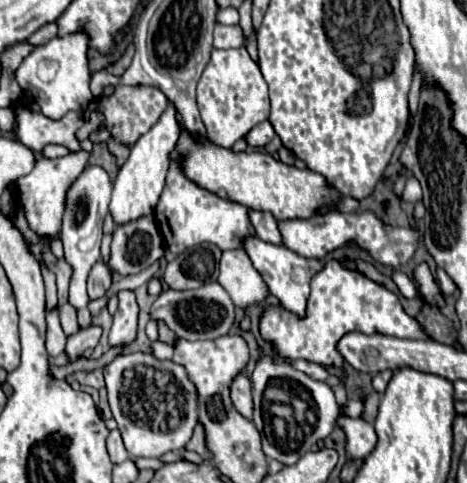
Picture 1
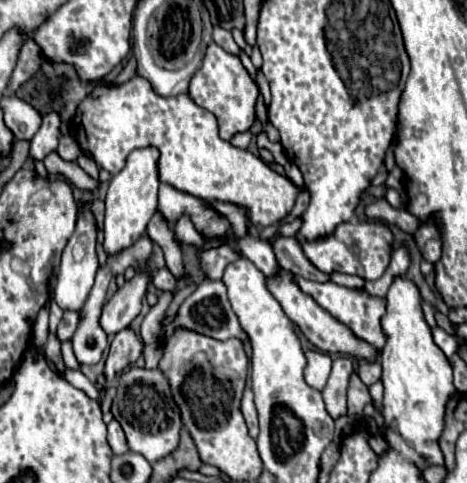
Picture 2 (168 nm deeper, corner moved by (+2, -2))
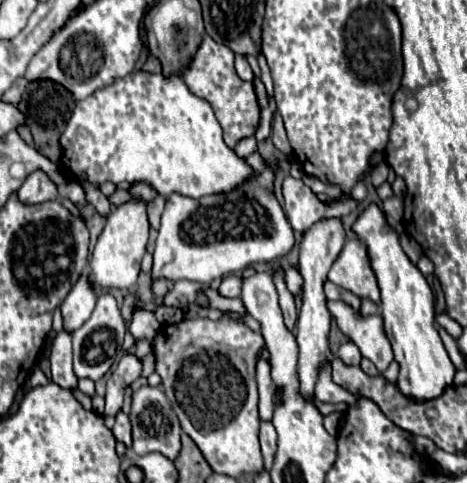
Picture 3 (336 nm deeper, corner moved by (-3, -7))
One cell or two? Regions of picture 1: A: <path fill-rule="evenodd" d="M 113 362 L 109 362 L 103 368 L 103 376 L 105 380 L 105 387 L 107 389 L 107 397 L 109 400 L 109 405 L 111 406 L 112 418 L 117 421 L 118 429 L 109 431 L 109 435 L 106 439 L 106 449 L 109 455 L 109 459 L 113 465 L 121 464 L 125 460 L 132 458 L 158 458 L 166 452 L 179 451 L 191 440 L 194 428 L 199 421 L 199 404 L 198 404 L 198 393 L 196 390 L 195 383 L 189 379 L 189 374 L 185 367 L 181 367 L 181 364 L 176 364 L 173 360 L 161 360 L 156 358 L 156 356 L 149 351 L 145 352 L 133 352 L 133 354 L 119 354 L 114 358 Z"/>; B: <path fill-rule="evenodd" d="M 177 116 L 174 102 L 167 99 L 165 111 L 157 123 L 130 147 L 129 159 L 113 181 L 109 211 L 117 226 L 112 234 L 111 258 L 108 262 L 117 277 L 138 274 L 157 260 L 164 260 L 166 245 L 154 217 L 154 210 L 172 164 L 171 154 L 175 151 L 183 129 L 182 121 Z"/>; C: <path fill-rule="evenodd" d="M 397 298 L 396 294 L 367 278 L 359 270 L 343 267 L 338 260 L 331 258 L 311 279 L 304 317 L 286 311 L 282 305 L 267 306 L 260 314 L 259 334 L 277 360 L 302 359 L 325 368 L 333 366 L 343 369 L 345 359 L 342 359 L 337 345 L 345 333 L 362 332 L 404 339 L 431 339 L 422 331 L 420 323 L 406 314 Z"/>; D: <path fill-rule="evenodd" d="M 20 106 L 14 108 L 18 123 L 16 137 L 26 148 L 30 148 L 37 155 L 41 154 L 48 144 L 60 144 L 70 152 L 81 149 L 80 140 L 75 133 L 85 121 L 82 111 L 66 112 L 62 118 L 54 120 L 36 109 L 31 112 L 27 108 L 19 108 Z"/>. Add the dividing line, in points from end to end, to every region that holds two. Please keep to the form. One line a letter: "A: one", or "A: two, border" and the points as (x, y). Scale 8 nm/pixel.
A: two, border (118, 428), (123, 445), (130, 456)
B: two, border (153, 215), (141, 215), (138, 218), (117, 225)
C: one
D: one

